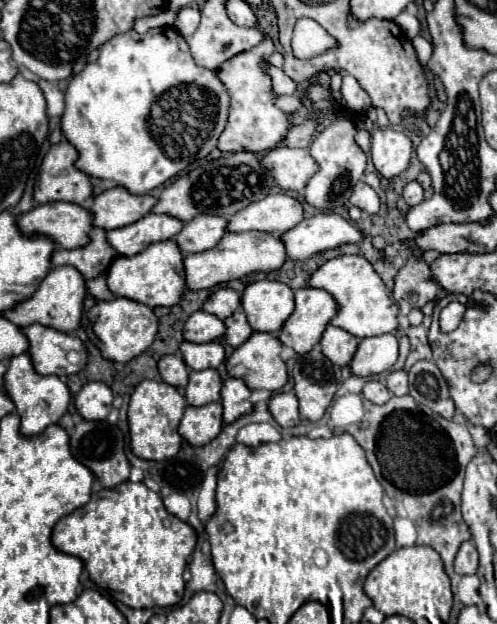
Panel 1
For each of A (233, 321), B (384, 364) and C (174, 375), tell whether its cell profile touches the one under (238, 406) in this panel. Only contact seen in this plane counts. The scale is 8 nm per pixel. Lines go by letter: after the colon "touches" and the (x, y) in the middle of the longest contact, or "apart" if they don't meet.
A: apart
B: apart
C: apart

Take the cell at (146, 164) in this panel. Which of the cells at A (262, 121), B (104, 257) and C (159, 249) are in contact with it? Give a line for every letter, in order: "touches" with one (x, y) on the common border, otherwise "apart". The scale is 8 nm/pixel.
A: touches (228, 107)
B: apart
C: apart

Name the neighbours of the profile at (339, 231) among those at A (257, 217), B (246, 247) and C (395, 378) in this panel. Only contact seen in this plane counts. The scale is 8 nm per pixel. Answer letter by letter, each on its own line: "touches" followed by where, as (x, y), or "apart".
A: touches (293, 227)
B: touches (285, 248)
C: apart

